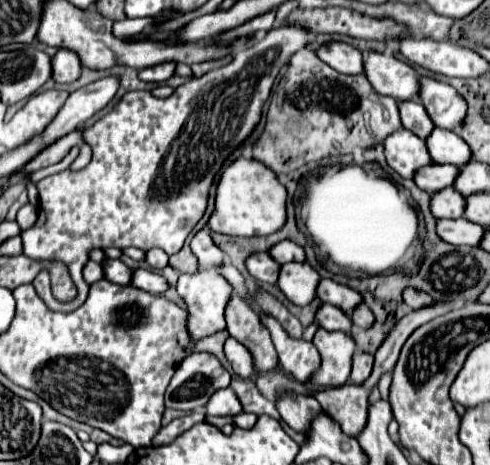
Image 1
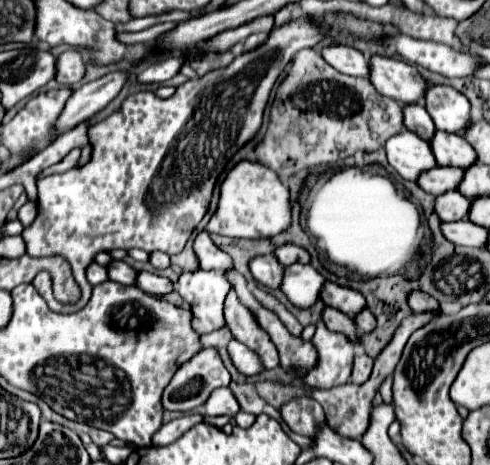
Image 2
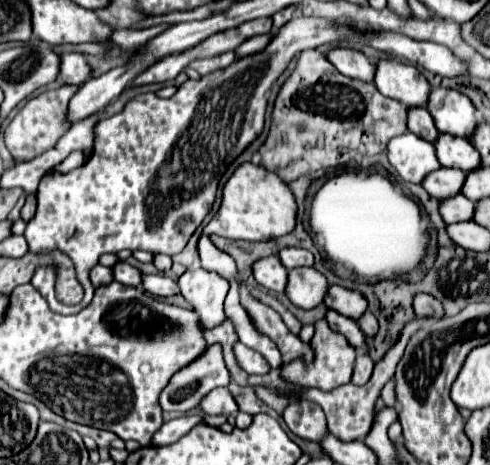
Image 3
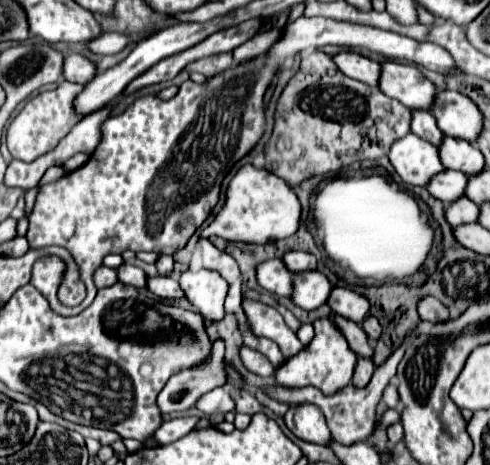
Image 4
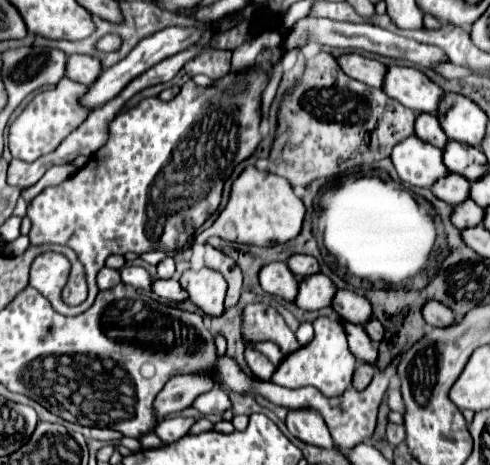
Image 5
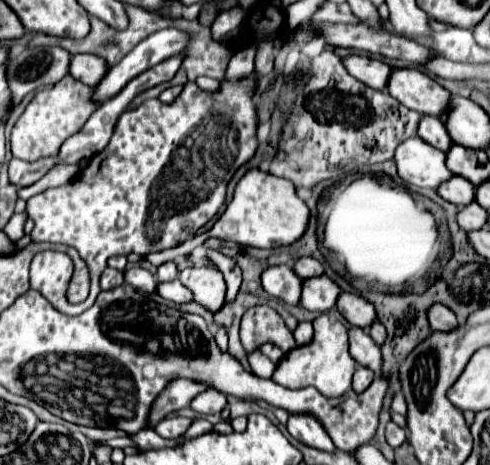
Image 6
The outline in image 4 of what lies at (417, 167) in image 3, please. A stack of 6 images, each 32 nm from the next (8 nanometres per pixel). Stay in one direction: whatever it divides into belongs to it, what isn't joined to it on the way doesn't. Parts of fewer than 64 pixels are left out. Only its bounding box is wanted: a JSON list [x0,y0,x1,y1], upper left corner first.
[388,134,444,186]

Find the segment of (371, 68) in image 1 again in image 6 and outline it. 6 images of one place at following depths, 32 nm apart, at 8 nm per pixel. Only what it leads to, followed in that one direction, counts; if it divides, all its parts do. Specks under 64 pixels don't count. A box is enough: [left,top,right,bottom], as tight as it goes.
[386,68,450,118]

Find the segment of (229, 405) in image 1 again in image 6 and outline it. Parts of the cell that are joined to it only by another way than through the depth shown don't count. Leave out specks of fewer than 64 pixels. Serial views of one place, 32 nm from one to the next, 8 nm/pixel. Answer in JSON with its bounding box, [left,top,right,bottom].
[192,388,228,414]

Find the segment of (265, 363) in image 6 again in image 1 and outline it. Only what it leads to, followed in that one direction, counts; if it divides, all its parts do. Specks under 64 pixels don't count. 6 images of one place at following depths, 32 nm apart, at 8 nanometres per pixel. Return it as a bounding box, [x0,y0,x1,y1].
[224,338,252,378]

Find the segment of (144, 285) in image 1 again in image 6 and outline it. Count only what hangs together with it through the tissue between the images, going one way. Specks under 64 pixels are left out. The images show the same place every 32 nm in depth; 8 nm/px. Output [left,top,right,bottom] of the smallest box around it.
[156,280,192,304]

